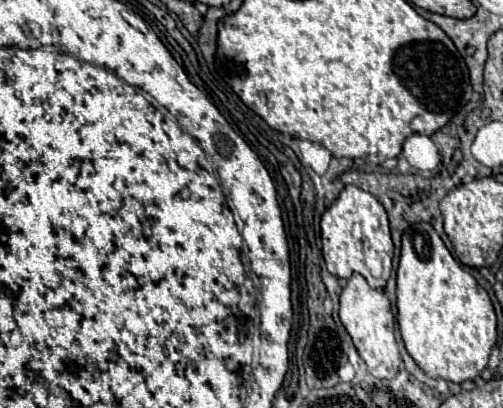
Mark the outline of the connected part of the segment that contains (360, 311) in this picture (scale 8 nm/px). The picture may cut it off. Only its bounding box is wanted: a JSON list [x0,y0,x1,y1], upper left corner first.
[340,274,402,380]

